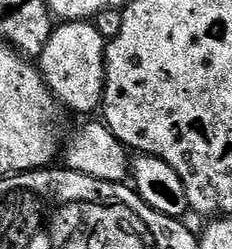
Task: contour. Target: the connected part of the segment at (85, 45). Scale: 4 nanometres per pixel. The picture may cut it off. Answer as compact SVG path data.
M91 20L86 21L60 21L55 26L50 35L50 39L46 43L46 47L42 51L42 55L38 58L38 68L40 74L43 75L45 83L48 84L48 90L54 94L57 102L65 110L68 109L72 113L88 113L84 115L92 115L92 113L101 108L104 103L104 84L106 83L106 63L104 62L104 50L106 42L102 35L98 35L98 27Z

